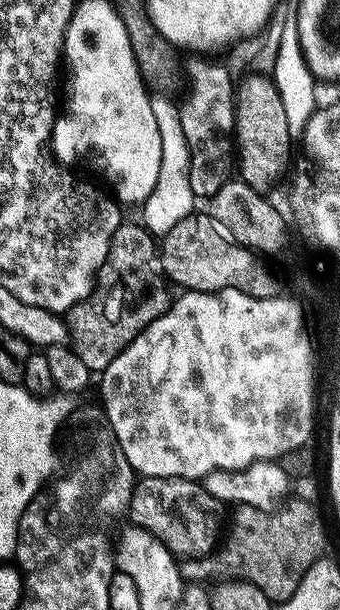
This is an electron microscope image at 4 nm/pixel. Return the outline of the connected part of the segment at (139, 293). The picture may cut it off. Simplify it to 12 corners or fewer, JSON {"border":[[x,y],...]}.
{"border":[[123,222],[90,296],[65,313],[91,373],[172,303],[156,240]]}

